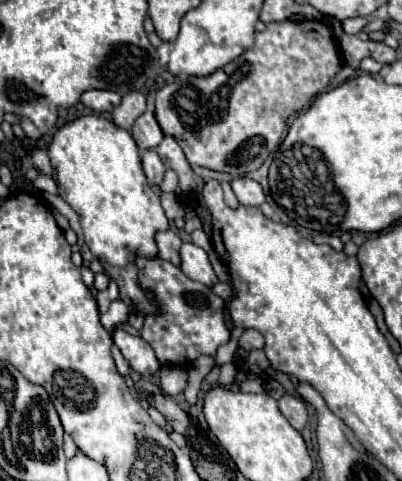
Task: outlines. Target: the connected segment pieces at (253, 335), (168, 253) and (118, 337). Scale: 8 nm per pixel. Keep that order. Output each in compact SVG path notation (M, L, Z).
M245 329L243 335L239 337L239 347L245 351L253 351L253 349L261 349L263 347L263 335L255 329Z
M167 229L167 231L159 231L155 233L155 243L157 243L157 249L159 249L159 257L173 263L173 265L179 265L181 259L179 259L179 247L181 247L181 239L177 237L175 231Z
M115 329L113 341L121 349L123 357L129 361L133 371L137 371L141 375L155 375L157 369L161 367L151 345L147 341L143 341L141 337L133 337L123 329Z

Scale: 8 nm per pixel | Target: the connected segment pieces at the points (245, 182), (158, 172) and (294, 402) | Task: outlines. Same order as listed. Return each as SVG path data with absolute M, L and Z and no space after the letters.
M235 177L231 181L231 187L233 187L233 193L237 195L237 199L239 199L241 205L259 207L265 201L263 187L257 181L249 179L249 177Z
M155 149L141 151L141 165L143 165L143 173L145 173L147 181L159 185L161 179L163 179L163 173L165 173L165 165L159 159L159 155L157 155Z
M285 393L279 399L279 409L285 415L285 419L291 423L291 427L295 427L297 431L301 431L307 425L307 407L301 397Z

